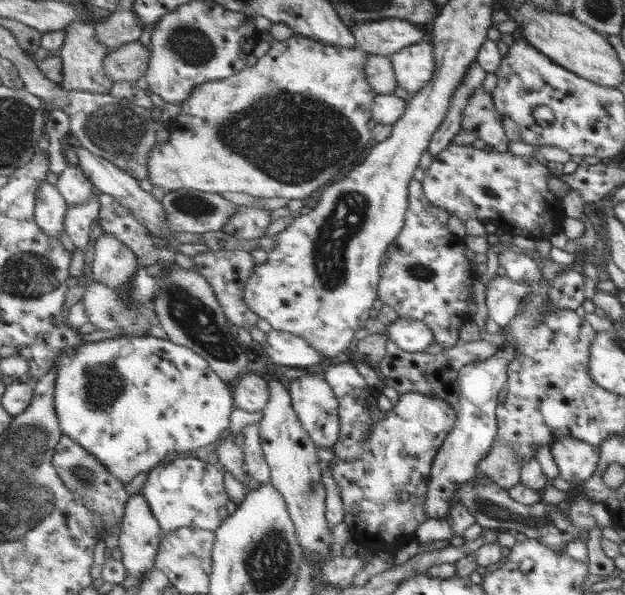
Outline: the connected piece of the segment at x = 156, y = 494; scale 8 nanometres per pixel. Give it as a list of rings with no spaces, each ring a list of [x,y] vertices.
[[[180,456],[174,462],[164,462],[154,468],[142,494],[148,498],[164,534],[174,534],[176,530],[184,528],[200,528],[216,534],[230,516],[226,508],[230,496],[226,488],[226,472],[220,466],[206,464],[196,456]]]

